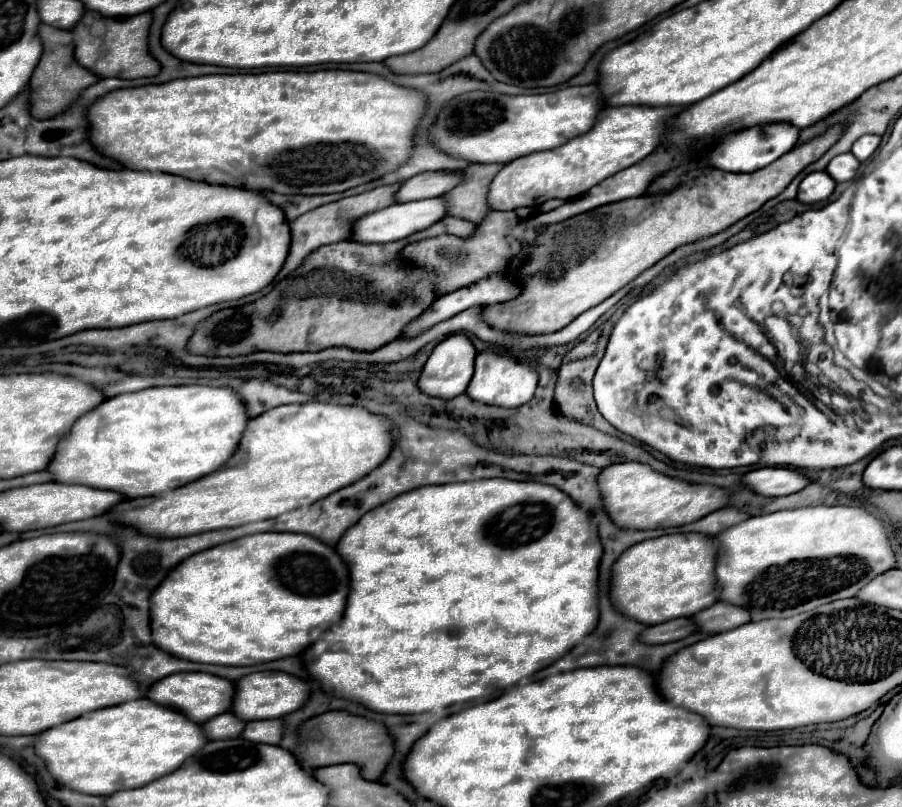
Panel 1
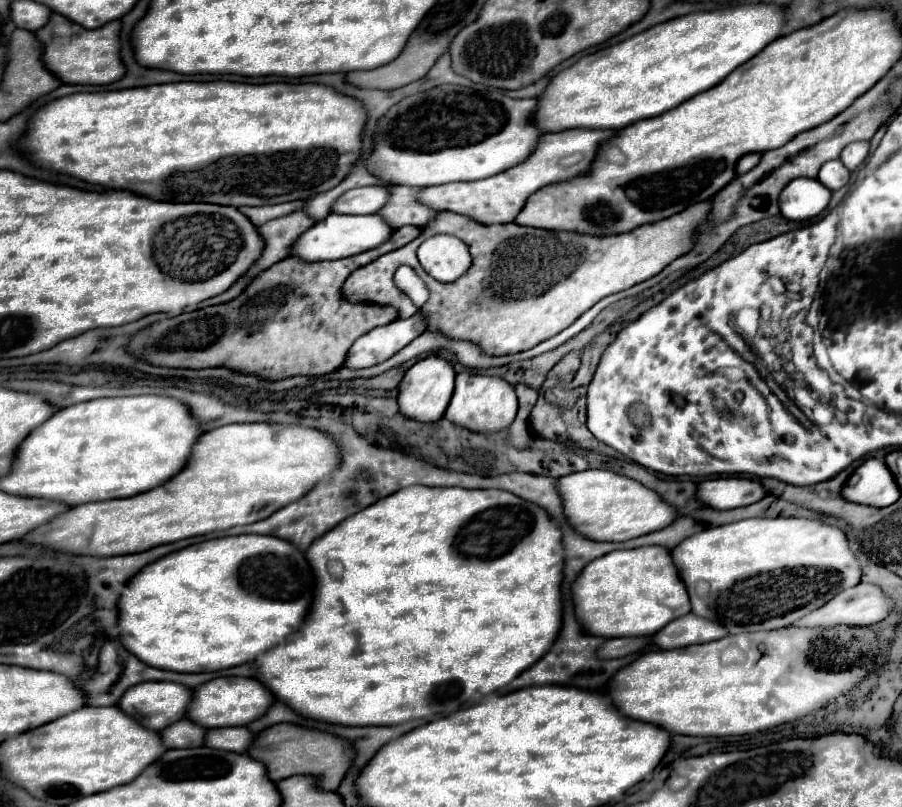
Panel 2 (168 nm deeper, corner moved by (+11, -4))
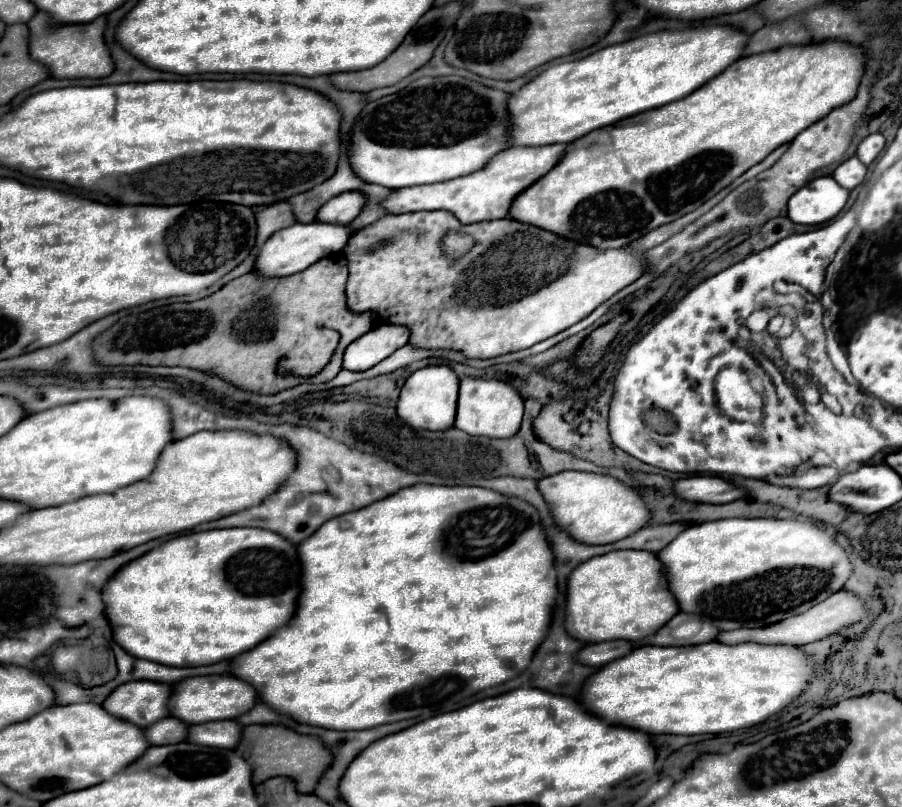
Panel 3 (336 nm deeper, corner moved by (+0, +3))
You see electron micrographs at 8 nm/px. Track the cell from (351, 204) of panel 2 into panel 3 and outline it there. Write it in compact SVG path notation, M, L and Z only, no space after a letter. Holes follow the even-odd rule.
M350 190L350 192L344 192L344 194L338 194L334 196L332 200L328 200L316 220L324 220L324 222L336 222L336 224L348 224L352 222L364 208L364 194L358 192L358 190Z

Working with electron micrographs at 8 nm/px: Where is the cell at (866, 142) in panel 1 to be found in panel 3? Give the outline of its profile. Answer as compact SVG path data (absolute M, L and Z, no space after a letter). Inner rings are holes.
M870 134L868 138L864 138L864 140L860 142L856 156L860 158L862 164L868 166L868 164L870 164L870 162L880 154L880 152L882 152L884 144L886 144L886 140L884 140L882 134Z

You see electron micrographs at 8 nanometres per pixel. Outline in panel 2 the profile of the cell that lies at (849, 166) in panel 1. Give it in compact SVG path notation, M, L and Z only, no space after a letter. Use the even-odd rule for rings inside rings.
M837 159L837 161L829 161L829 163L825 163L823 167L821 167L821 171L819 171L819 181L827 187L827 189L831 189L831 191L837 191L837 189L841 189L843 185L847 185L847 181L849 181L849 169Z

